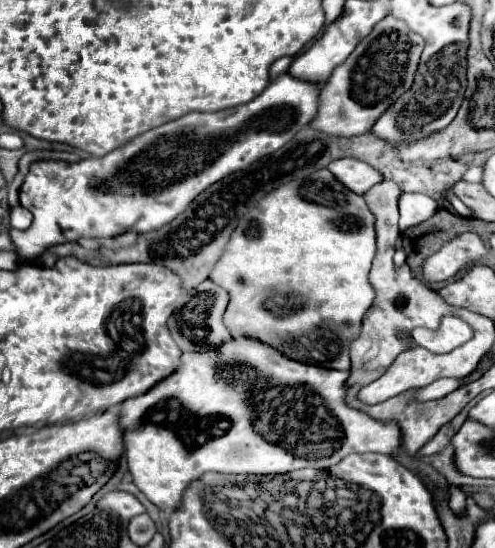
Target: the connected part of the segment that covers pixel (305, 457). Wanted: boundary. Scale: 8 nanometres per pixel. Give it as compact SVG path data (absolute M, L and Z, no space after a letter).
M232 339L228 343L224 343L220 349L210 351L210 353L184 353L182 355L182 365L176 373L172 373L168 379L164 379L162 383L158 383L154 389L150 389L148 393L134 397L134 399L126 399L120 405L120 429L124 435L124 449L126 449L126 457L128 457L128 471L134 479L134 485L160 509L164 509L166 513L174 511L176 507L180 507L180 497L182 491L188 487L190 481L198 479L202 473L206 471L218 471L218 473L288 473L294 469L304 469L304 467L316 467L316 469L328 469L336 463L340 463L346 455L350 453L398 453L400 451L400 431L396 427L396 423L382 423L376 421L372 417L368 417L362 411L350 409L344 403L344 381L348 379L348 371L334 371L334 369L324 369L324 367L314 367L314 365L304 365L298 361L292 361L288 357L284 357L282 353L278 353L276 349L254 341L254 339Z

